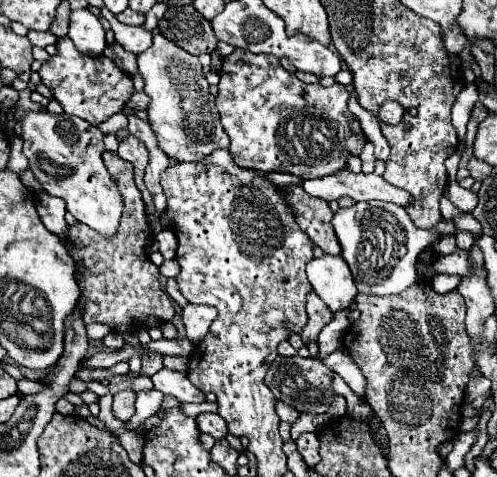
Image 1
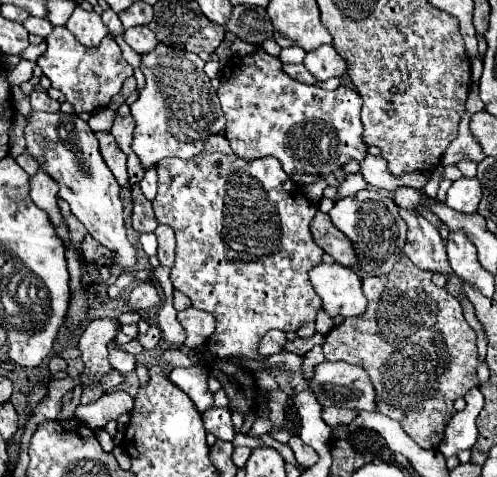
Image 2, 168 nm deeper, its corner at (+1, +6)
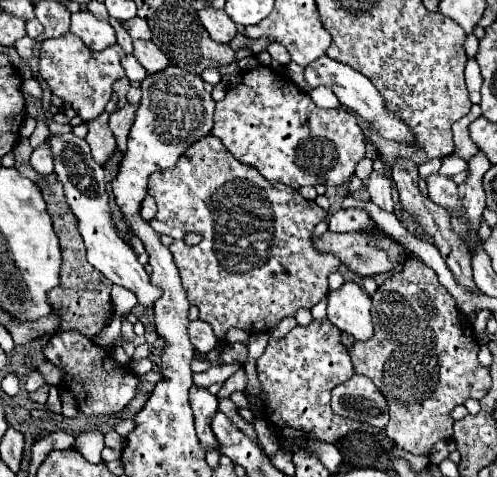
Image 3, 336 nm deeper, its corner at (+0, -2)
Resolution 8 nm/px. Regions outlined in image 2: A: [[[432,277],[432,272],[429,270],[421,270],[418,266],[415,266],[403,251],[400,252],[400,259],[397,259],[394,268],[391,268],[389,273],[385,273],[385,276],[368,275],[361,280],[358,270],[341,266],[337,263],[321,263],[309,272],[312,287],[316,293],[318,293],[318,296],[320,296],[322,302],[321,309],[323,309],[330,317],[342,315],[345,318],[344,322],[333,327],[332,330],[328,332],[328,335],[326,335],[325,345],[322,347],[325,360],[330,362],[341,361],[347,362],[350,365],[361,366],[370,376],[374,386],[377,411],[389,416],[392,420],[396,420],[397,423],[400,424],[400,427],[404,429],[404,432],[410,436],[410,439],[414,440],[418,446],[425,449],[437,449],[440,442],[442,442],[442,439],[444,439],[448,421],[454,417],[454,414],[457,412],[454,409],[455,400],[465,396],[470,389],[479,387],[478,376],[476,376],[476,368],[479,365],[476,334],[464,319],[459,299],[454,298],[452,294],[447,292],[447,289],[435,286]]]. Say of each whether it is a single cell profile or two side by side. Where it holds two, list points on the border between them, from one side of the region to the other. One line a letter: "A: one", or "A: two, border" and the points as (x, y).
A: two, border (361, 280), (366, 307), (362, 314), (345, 318)

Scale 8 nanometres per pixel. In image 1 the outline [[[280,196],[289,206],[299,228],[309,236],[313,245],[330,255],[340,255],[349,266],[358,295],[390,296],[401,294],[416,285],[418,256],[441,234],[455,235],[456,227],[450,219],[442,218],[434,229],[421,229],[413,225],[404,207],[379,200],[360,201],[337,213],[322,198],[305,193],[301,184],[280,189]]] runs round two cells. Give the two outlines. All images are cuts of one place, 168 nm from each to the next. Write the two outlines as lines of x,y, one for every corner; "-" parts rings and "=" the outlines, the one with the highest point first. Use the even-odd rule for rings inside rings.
291,184
279,191
295,222
309,236
313,245
319,246
326,254
340,255
340,244
331,224
334,213
329,203
306,194
301,184
=
379,200
360,201
334,213
331,224
337,235
341,253
349,266
358,295
390,296
401,294
416,285
418,256
441,234
455,235
456,227
450,219
442,218
434,229
421,229
413,225
404,207

